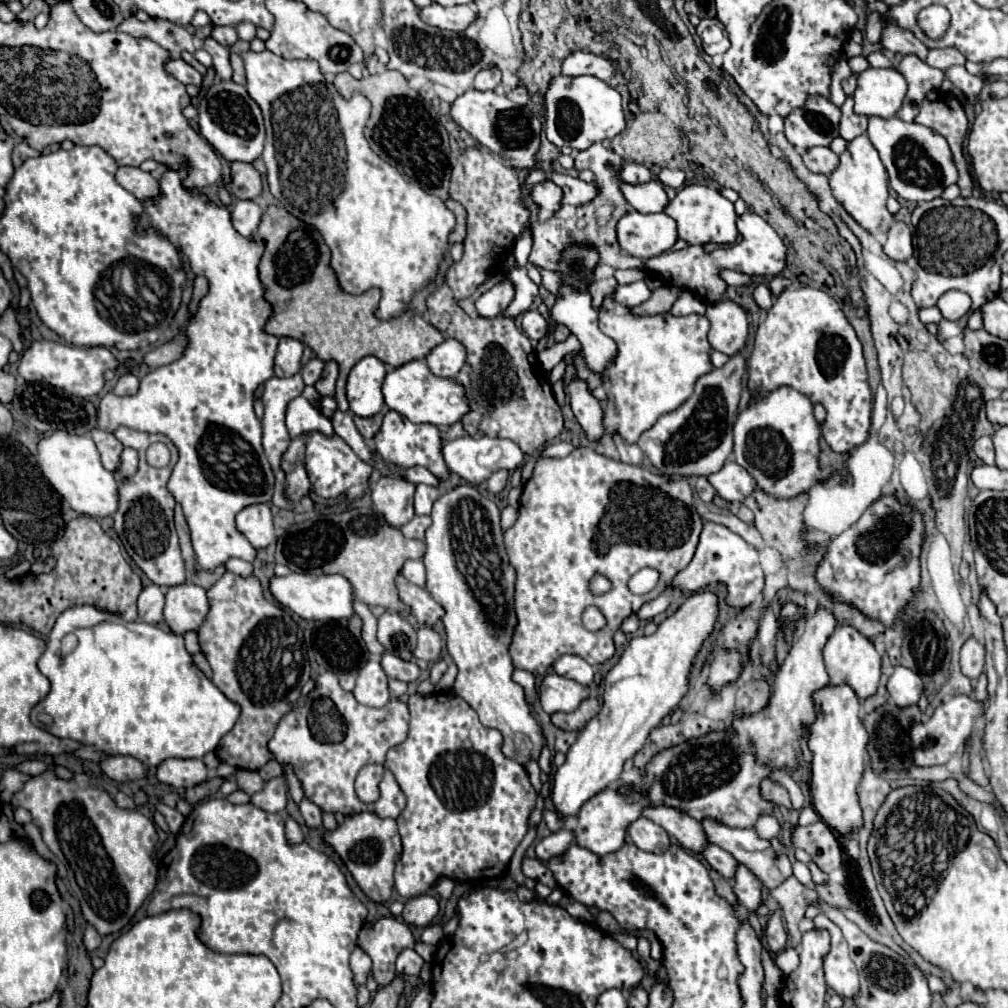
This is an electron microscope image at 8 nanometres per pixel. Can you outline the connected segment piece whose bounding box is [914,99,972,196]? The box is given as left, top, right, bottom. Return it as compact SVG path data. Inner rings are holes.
M958 99L953 101L946 103L942 100L926 100L914 122L932 128L948 140L954 164L958 168L958 186L962 190L962 196L972 196L972 176L966 166L962 145L968 132L968 120L961 102Z

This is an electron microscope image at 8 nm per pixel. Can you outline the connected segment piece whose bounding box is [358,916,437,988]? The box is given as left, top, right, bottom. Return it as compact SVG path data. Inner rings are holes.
M382 916L376 922L372 922L370 926L362 928L358 934L358 946L372 958L372 976L380 988L388 986L396 978L396 958L404 948L413 948L425 962L432 962L437 950L435 946L414 940L410 926L406 922L398 922L392 916Z

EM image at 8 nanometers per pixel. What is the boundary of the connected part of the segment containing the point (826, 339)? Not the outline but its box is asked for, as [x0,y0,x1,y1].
[748,286,872,452]

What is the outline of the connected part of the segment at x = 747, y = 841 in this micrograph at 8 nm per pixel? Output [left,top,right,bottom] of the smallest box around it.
[702,818,792,888]

